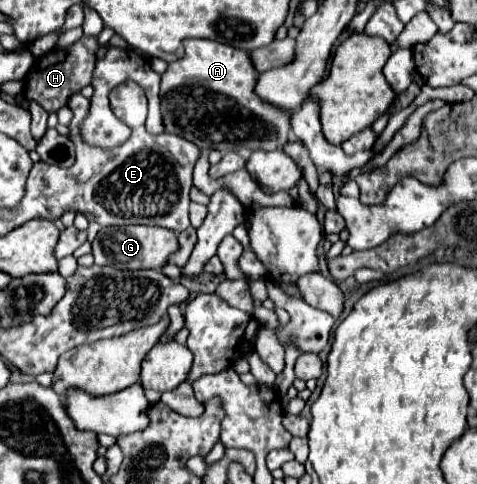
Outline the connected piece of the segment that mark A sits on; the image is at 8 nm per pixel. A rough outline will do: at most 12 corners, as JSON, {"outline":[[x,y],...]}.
{"outline":[[184,39],[162,75],[168,133],[282,149],[290,113],[254,93],[246,51]]}

